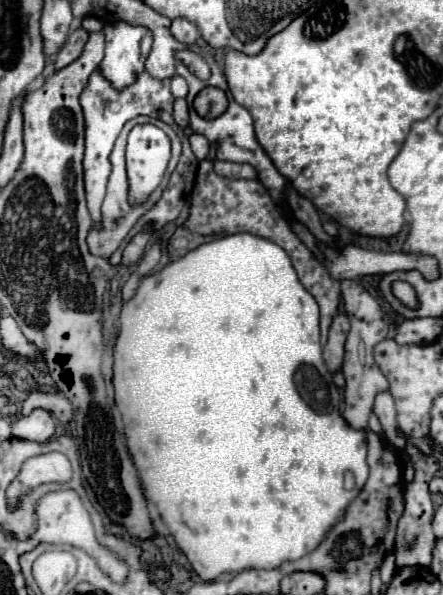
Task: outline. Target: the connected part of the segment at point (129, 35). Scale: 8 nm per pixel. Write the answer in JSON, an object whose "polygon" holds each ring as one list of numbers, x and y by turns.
{"polygon":[[127,22,105,24,103,34,105,58,99,64,99,70,115,88,129,86,143,72,151,52,153,34,145,26,133,26]]}

